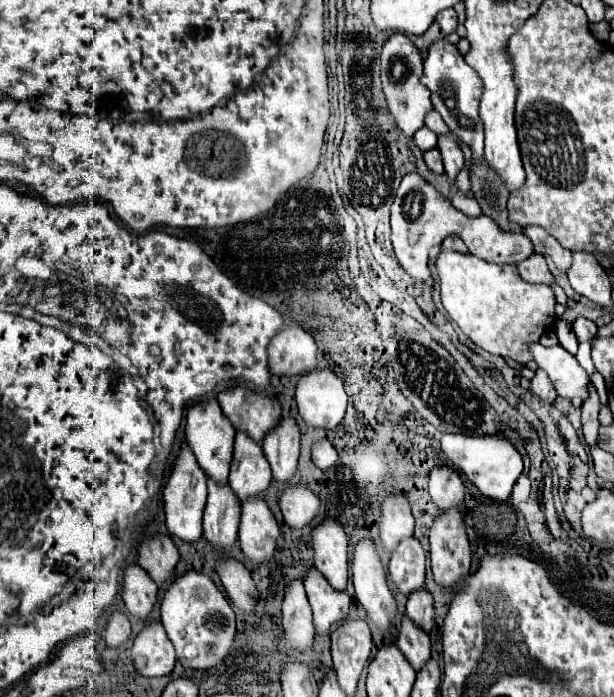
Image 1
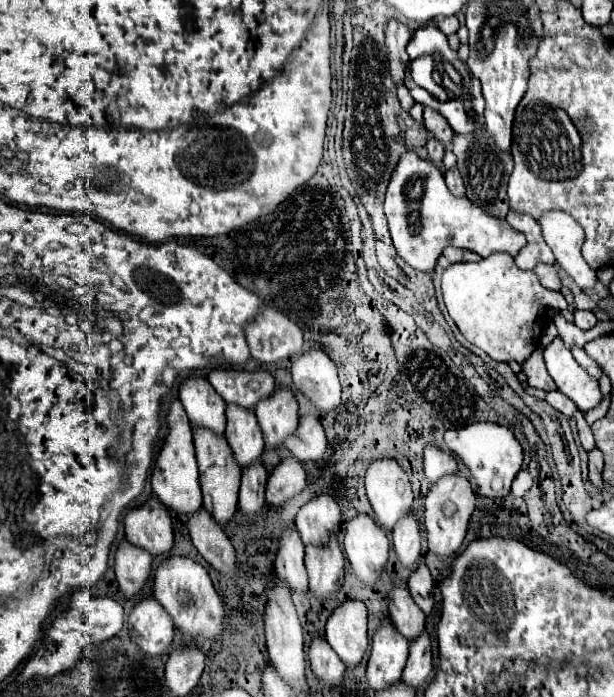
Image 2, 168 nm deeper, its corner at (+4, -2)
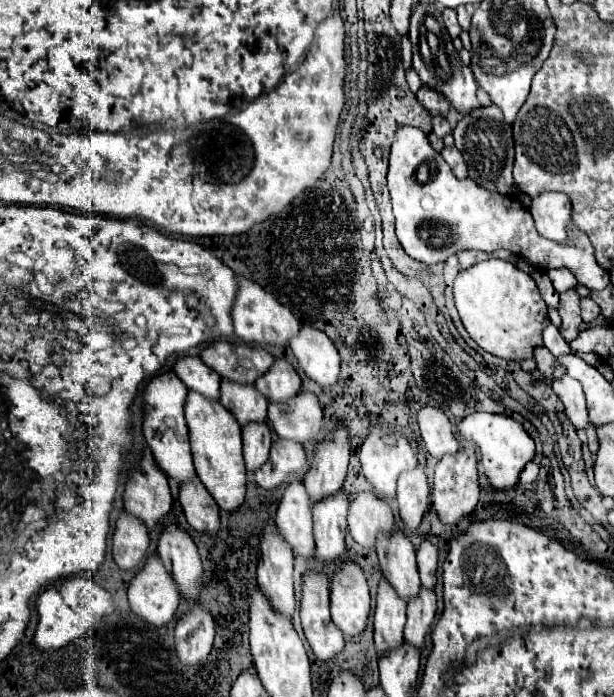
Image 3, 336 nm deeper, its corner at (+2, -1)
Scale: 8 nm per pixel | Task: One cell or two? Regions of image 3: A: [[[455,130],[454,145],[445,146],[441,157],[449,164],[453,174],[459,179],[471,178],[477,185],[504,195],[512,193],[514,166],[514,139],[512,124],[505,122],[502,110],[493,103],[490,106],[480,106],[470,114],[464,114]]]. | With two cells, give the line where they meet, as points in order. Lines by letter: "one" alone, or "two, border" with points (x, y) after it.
A: two, border (454, 144), (462, 155), (467, 167), (468, 176)

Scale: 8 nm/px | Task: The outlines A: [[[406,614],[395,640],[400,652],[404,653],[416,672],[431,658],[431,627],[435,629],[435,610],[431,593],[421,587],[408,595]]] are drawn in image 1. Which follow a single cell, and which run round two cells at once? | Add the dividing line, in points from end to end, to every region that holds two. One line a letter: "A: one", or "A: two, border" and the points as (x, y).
A: two, border (405, 614), (418, 625), (430, 634)

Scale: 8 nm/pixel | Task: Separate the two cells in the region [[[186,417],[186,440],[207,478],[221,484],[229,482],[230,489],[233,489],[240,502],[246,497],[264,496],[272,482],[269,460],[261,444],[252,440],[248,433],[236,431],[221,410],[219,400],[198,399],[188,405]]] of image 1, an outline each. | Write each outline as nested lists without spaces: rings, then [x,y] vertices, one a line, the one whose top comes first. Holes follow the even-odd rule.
[[[216,398],[198,399],[188,405],[186,417],[186,440],[189,442],[199,466],[203,468],[207,478],[213,479],[216,483],[227,483],[237,431],[221,410],[219,400]]]
[[[243,431],[236,432],[233,458],[228,477],[230,489],[244,501],[246,497],[264,496],[272,482],[272,472],[261,444]]]

